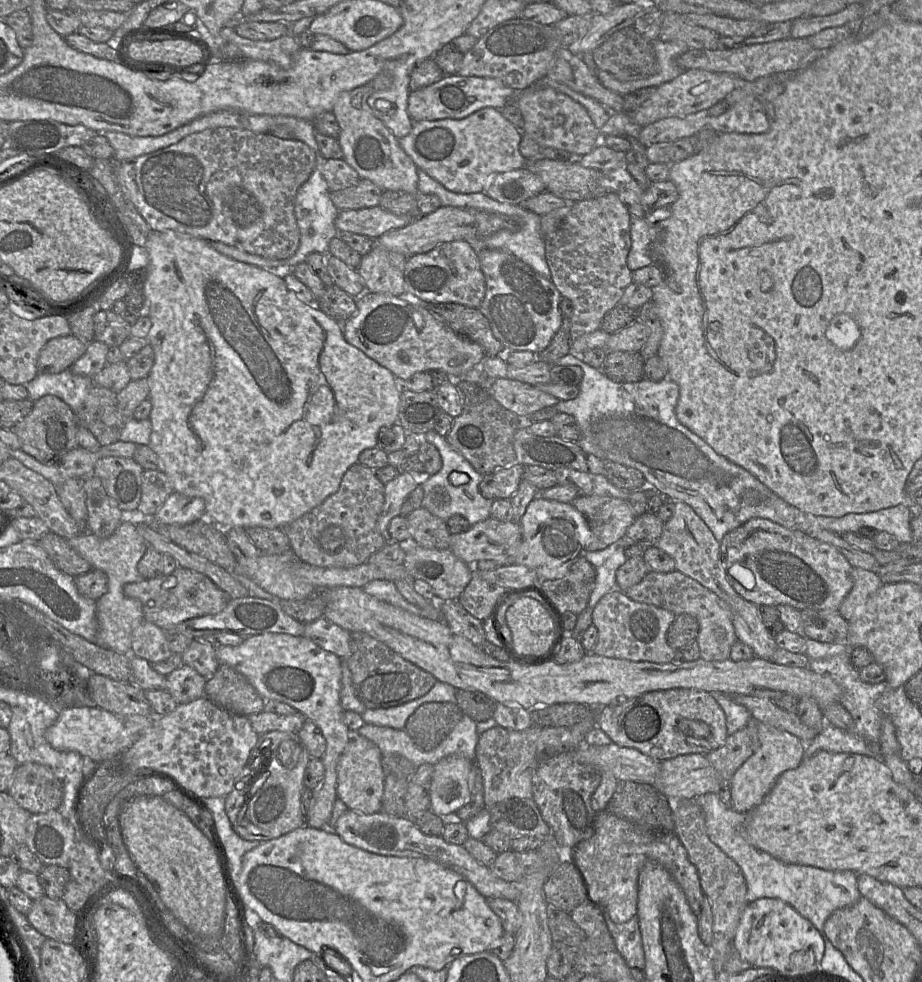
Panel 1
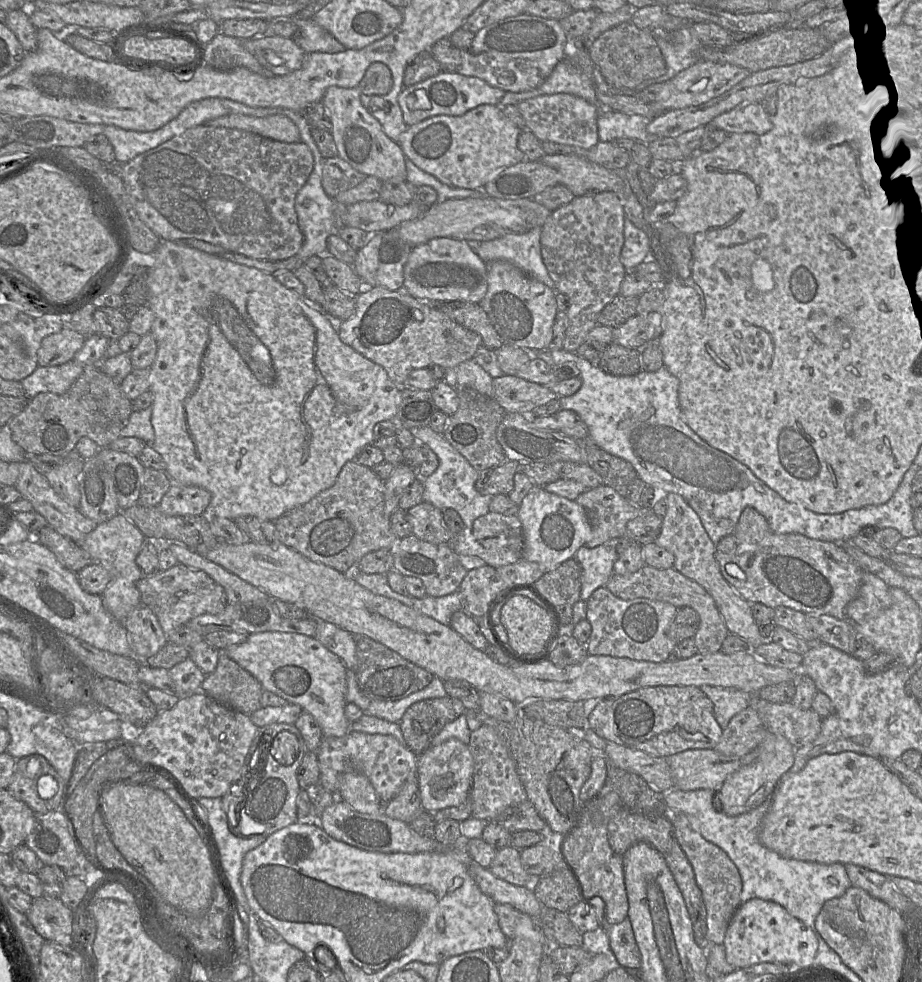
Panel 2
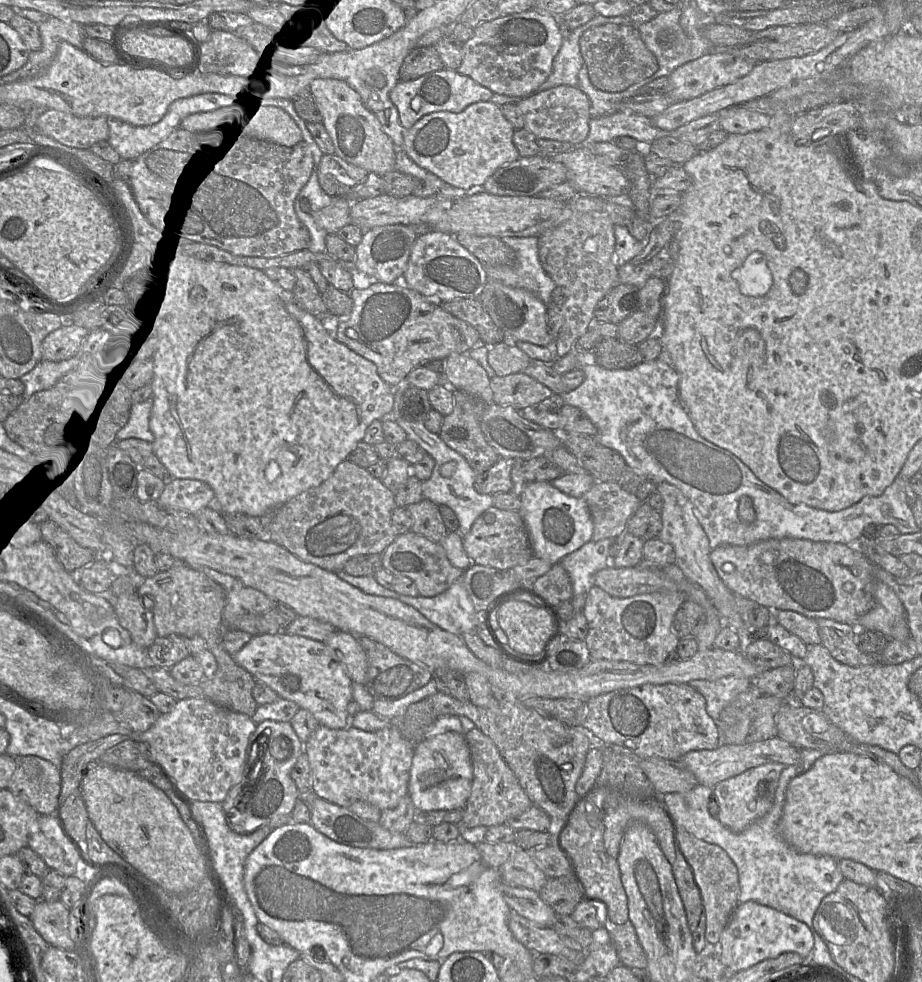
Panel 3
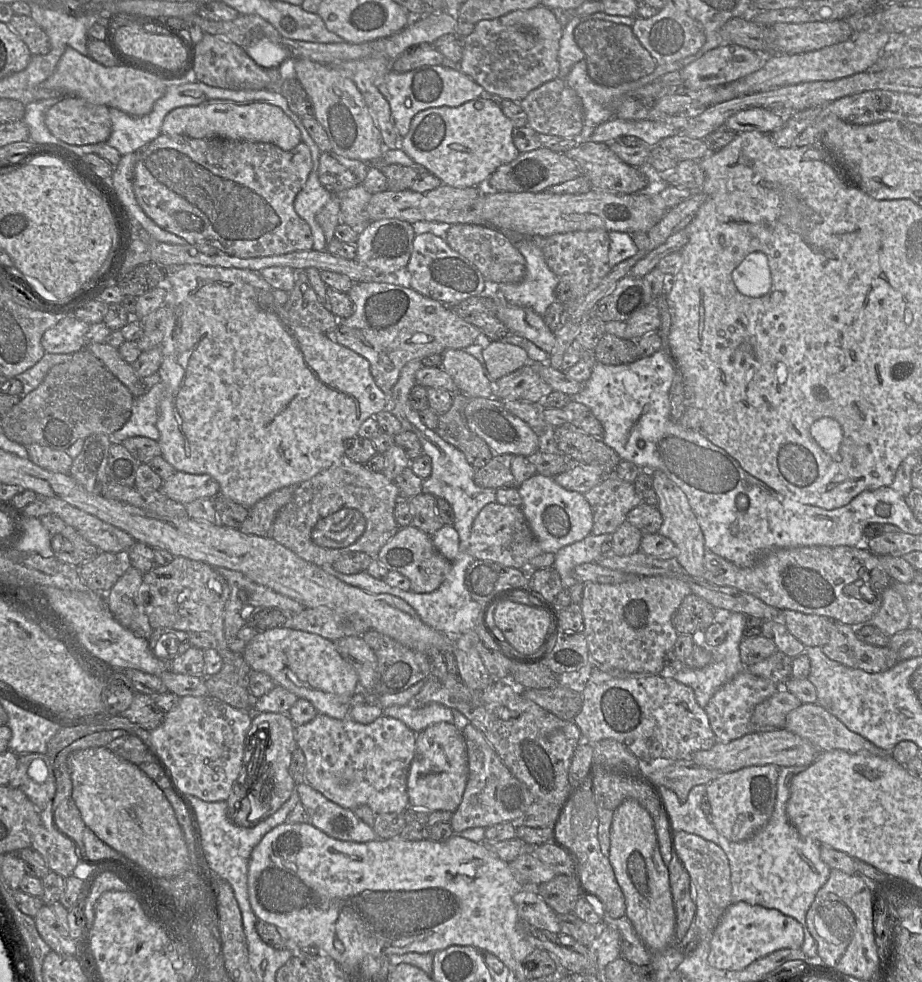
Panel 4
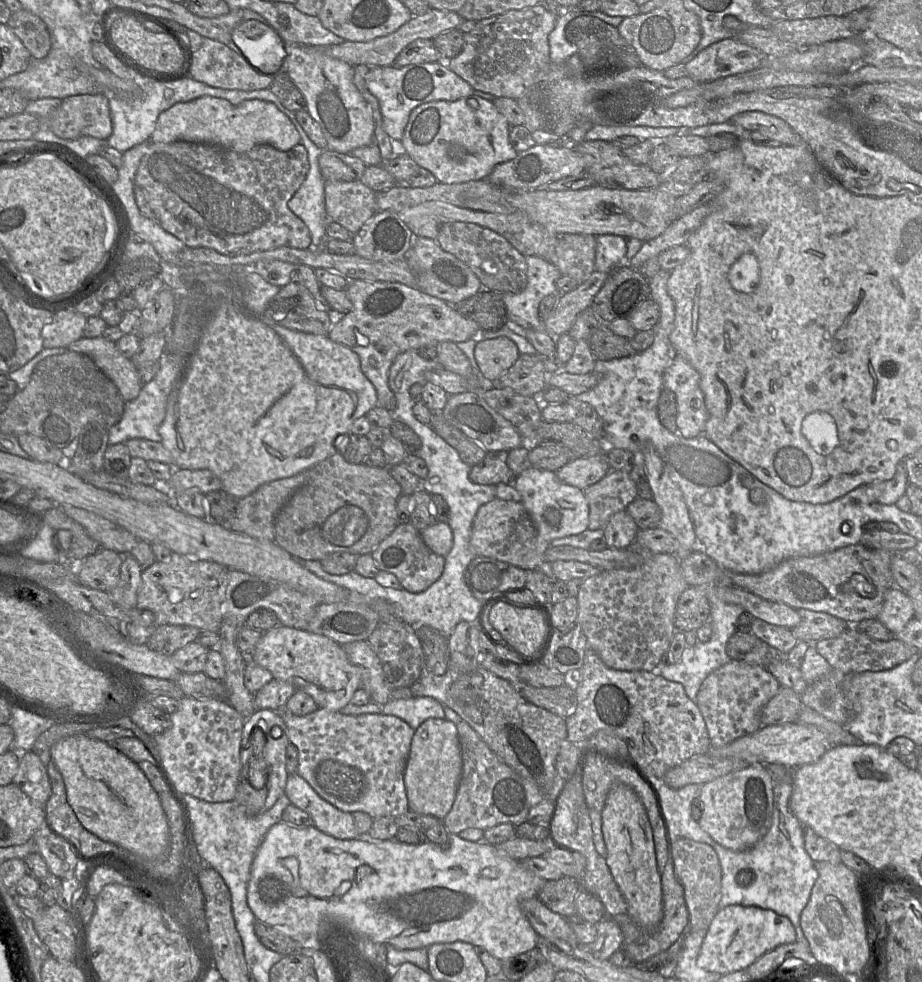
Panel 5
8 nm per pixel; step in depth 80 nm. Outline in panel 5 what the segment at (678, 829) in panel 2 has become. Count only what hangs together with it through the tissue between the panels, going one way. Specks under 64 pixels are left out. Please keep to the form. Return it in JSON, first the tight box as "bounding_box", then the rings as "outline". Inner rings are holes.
{"bounding_box":[672,838,722,931],"outline":[[[679,838],[672,845],[674,873],[684,889],[692,931],[708,930],[720,909],[722,870],[715,850],[708,844]]]}

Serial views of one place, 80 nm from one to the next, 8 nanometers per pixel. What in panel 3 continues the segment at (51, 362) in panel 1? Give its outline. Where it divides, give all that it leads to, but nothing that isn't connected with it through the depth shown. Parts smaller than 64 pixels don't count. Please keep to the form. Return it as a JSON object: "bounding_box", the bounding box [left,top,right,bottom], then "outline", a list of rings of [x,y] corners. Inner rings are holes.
{"bounding_box":[42,321,88,361],"outline":[[[66,321],[49,333],[42,342],[42,360],[64,361],[76,356],[88,335],[86,328]]]}

